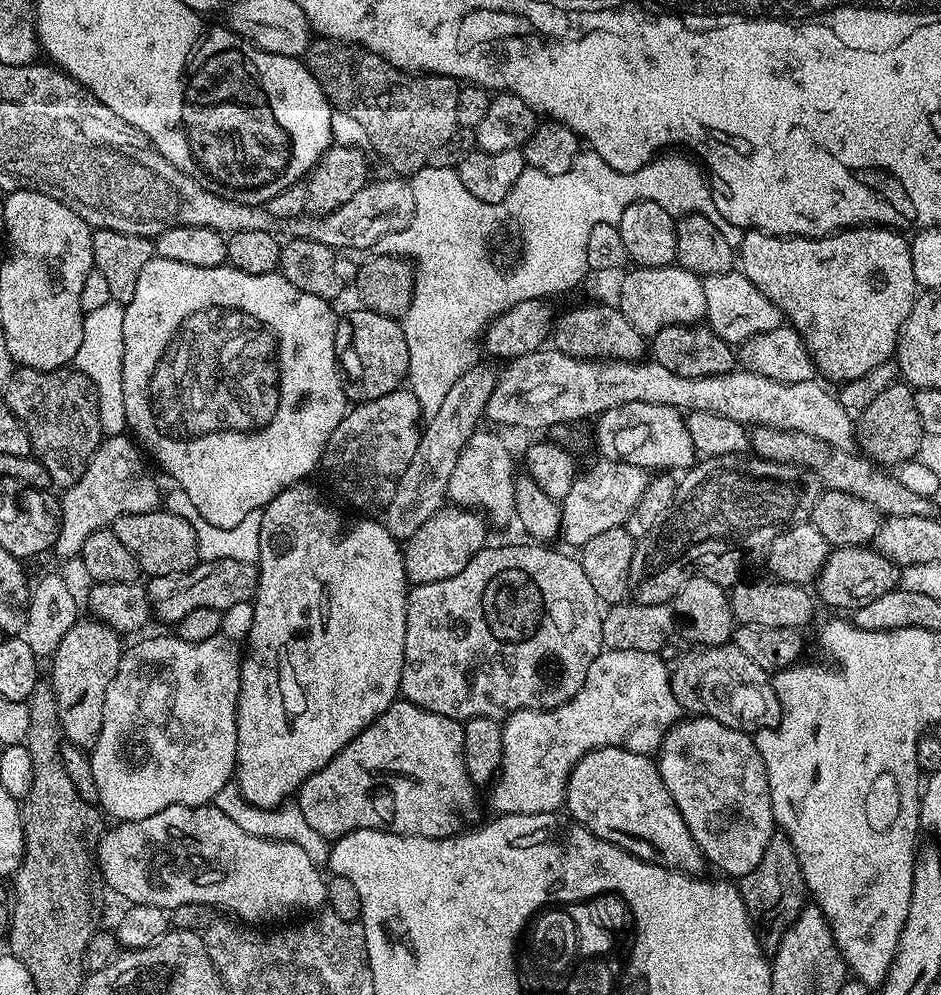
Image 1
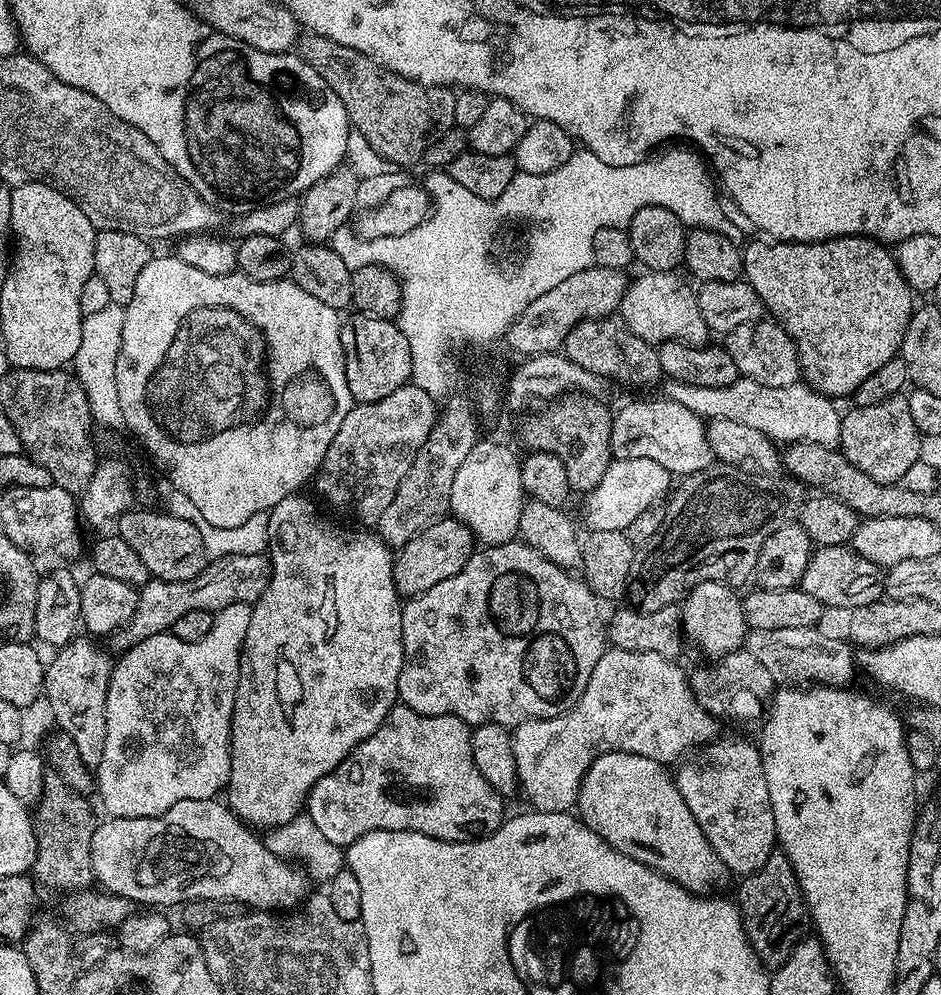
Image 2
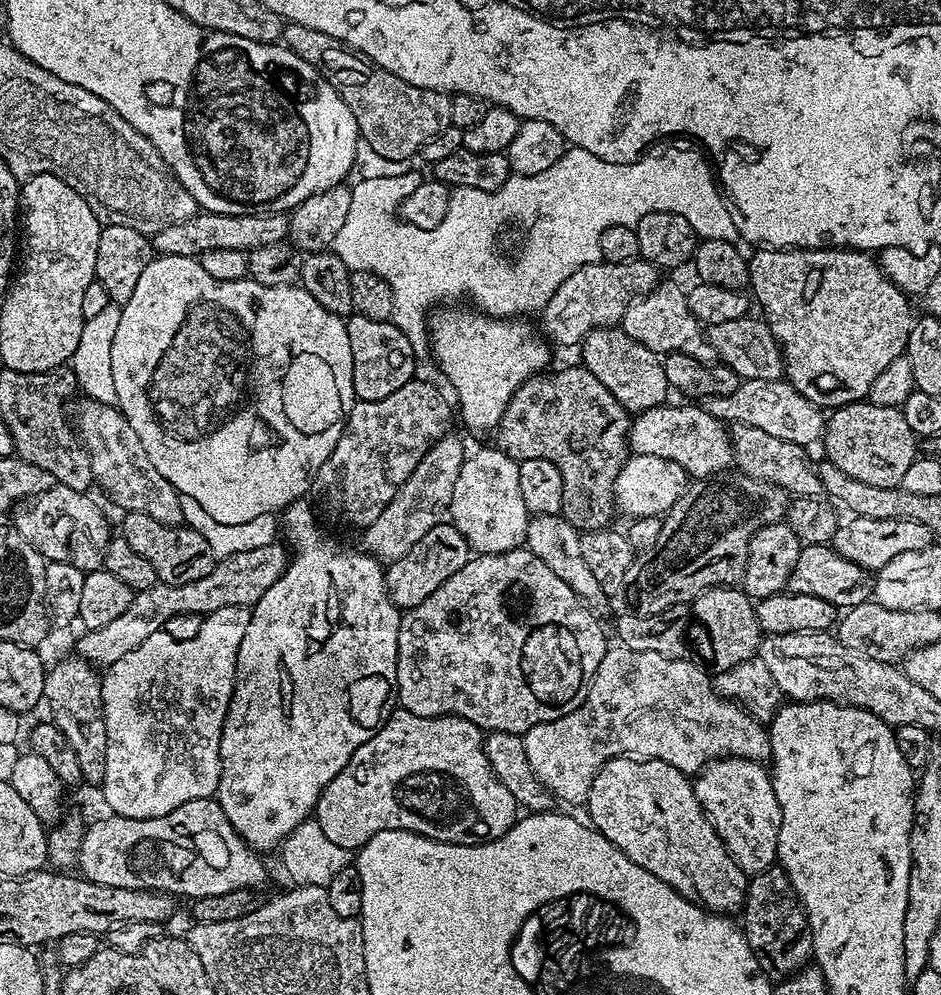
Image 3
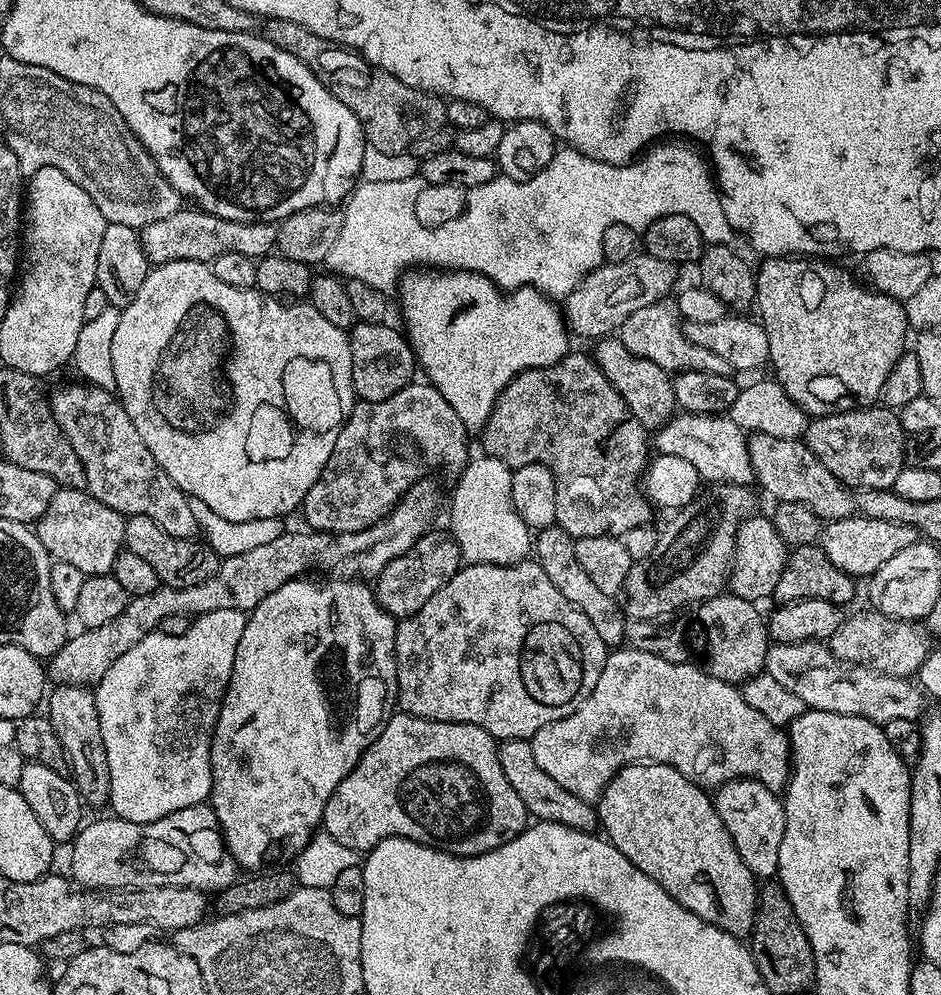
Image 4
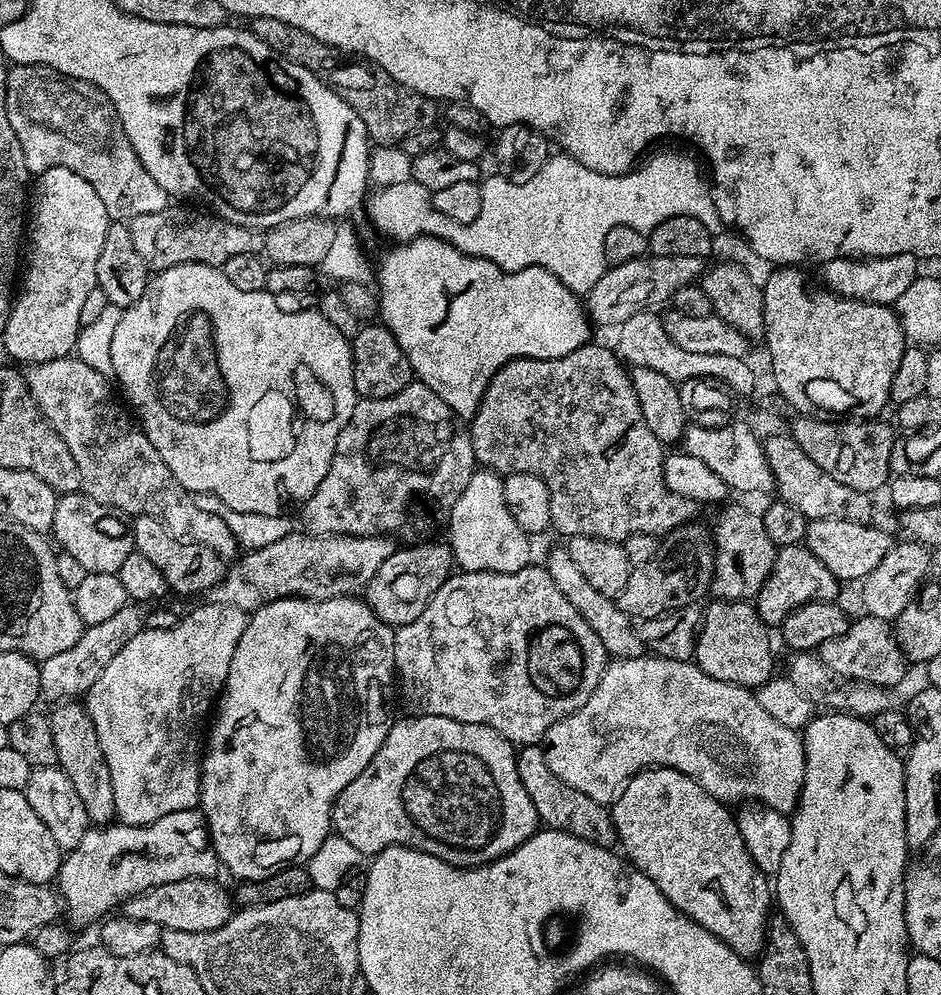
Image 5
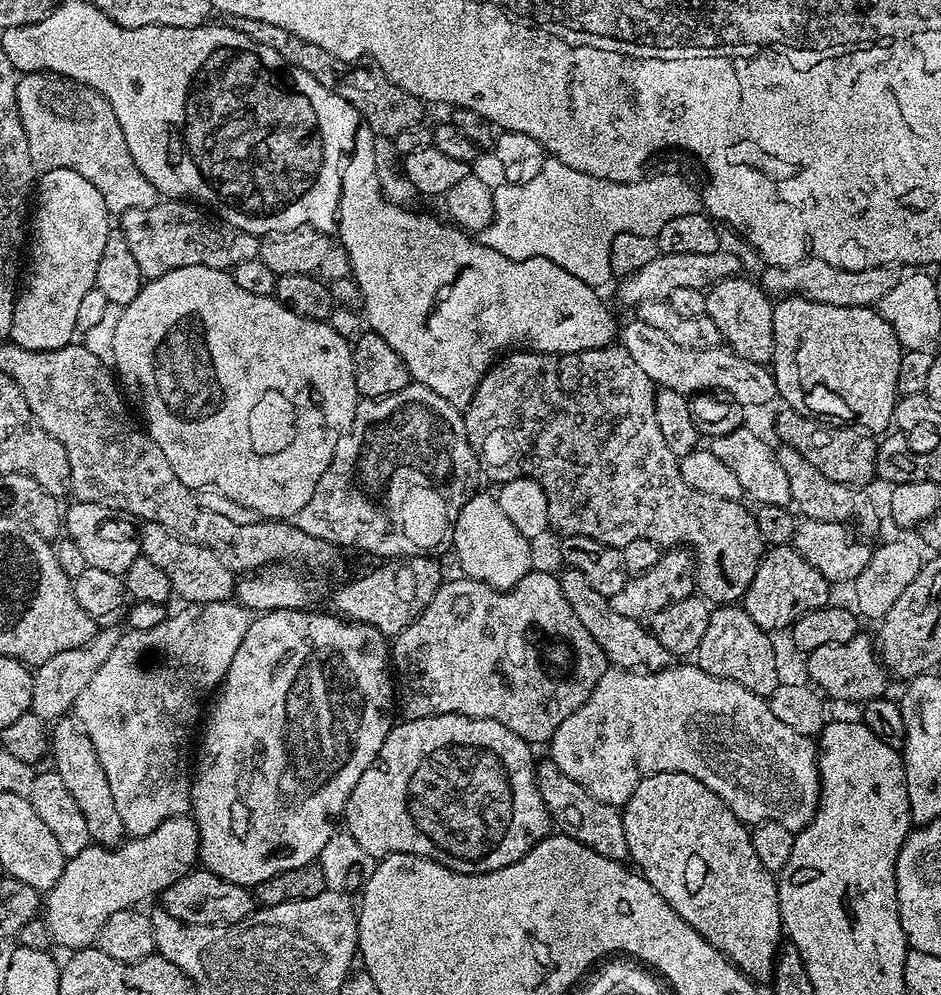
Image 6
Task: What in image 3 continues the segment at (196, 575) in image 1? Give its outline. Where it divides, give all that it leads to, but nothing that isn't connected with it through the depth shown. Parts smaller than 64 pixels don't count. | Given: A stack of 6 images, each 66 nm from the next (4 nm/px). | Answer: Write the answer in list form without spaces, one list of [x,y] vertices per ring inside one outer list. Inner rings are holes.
[[[273,542],[270,546],[258,546],[258,550],[217,559],[216,568],[210,570],[206,578],[198,578],[198,582],[186,582],[182,586],[158,582],[150,590],[135,593],[122,618],[114,618],[114,622],[109,622],[107,626],[85,631],[85,636],[76,644],[75,655],[93,666],[107,666],[130,654],[134,646],[142,646],[150,634],[163,630],[173,614],[204,616],[214,610],[222,610],[222,606],[248,608],[256,604],[258,598],[274,586],[274,582],[278,582],[280,575],[288,569],[289,559],[289,549],[283,543]]]

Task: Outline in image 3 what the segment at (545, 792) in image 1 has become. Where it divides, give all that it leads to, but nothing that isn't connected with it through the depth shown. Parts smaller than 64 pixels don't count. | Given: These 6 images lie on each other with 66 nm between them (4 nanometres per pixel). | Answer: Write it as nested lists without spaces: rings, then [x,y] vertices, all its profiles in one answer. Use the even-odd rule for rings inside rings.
[[[623,646],[609,647],[608,653],[602,658],[602,662],[594,674],[590,690],[586,694],[582,706],[578,706],[578,710],[574,710],[570,714],[566,714],[562,718],[558,718],[549,724],[534,726],[530,731],[524,733],[523,737],[524,753],[530,764],[530,770],[534,770],[538,782],[542,782],[542,786],[547,788],[559,803],[561,800],[564,804],[580,804],[580,806],[587,805],[588,791],[594,782],[594,778],[598,774],[598,770],[602,770],[602,766],[607,760],[613,760],[619,756],[630,756],[633,760],[661,760],[670,766],[674,766],[682,773],[699,774],[700,771],[703,770],[706,765],[711,764],[713,760],[724,760],[727,756],[741,756],[744,760],[764,762],[767,761],[772,754],[770,742],[768,741],[767,727],[756,720],[754,716],[749,715],[740,704],[720,696],[713,687],[713,681],[710,679],[710,676],[707,676],[698,665],[691,664],[688,658],[671,660],[670,658],[662,658],[662,654],[639,652],[638,650],[630,650]]]

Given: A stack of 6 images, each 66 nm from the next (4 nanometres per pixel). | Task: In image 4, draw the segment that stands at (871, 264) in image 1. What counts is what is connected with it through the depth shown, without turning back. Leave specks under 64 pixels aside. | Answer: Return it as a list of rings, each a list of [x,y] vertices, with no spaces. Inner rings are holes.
[[[770,256],[759,261],[758,267],[755,269],[756,274],[756,302],[755,311],[760,311],[758,315],[759,323],[764,325],[766,330],[766,338],[768,339],[768,359],[770,368],[773,368],[774,379],[786,390],[786,394],[790,394],[790,398],[796,403],[803,412],[808,413],[809,417],[815,418],[821,415],[822,408],[820,404],[824,404],[823,411],[830,412],[846,412],[850,408],[871,408],[877,403],[882,394],[882,386],[886,383],[886,377],[890,375],[890,370],[894,370],[894,362],[898,362],[900,355],[906,351],[904,344],[908,340],[908,332],[910,333],[910,325],[906,318],[906,310],[903,303],[896,300],[892,296],[887,296],[881,292],[873,290],[871,287],[865,286],[863,283],[855,284],[852,276],[844,268],[839,268],[839,263],[829,262],[824,258],[789,258],[787,256]]]

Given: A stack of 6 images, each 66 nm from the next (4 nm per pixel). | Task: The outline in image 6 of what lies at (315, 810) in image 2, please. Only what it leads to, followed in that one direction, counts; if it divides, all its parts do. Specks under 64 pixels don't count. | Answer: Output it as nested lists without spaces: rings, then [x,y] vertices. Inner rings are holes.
[[[433,714],[417,720],[401,719],[393,723],[379,756],[350,790],[343,827],[368,858],[414,854],[471,876],[502,870],[554,832],[542,794],[538,794],[537,761],[532,760],[532,752],[533,745],[490,718]]]

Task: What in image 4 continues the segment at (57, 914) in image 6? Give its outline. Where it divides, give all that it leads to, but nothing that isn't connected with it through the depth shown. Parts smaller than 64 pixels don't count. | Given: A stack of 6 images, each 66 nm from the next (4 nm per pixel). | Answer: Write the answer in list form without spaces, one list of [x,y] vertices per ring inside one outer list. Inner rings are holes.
[[[207,803],[186,806],[186,810],[174,810],[166,814],[166,818],[158,818],[158,822],[130,822],[119,818],[112,820],[96,820],[93,824],[85,823],[80,831],[76,833],[71,841],[72,847],[72,872],[70,876],[79,887],[89,890],[107,890],[109,888],[149,888],[150,886],[186,886],[187,888],[198,888],[205,894],[215,894],[226,886],[230,886],[238,878],[238,865],[234,857],[224,847],[224,835],[220,832],[220,823],[214,814],[214,810]]]

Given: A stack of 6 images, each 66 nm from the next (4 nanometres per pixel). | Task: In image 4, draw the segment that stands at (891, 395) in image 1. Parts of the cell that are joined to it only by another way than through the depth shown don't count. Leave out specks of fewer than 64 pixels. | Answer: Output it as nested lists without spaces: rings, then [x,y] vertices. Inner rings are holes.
[[[850,408],[846,412],[830,412],[809,419],[802,437],[818,462],[849,489],[891,489],[894,478],[906,467],[904,440],[906,433],[900,417],[891,408]]]

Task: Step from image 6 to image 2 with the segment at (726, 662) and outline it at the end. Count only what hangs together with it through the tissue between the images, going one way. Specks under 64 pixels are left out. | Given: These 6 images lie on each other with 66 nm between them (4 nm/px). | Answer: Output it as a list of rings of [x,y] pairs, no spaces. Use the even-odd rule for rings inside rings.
[[[707,580],[688,591],[679,609],[683,635],[687,639],[689,636],[706,655],[712,656],[713,661],[721,660],[745,647],[750,629],[744,613],[744,601],[735,587]]]

